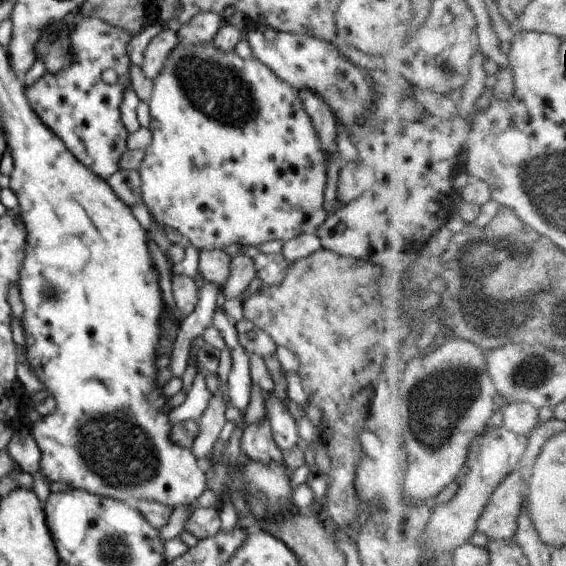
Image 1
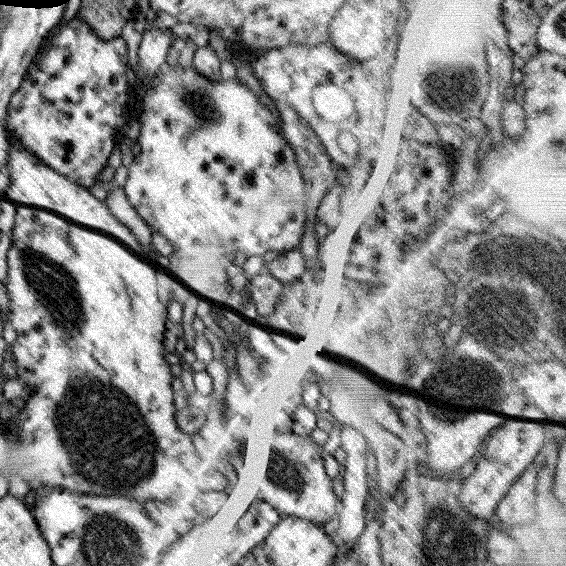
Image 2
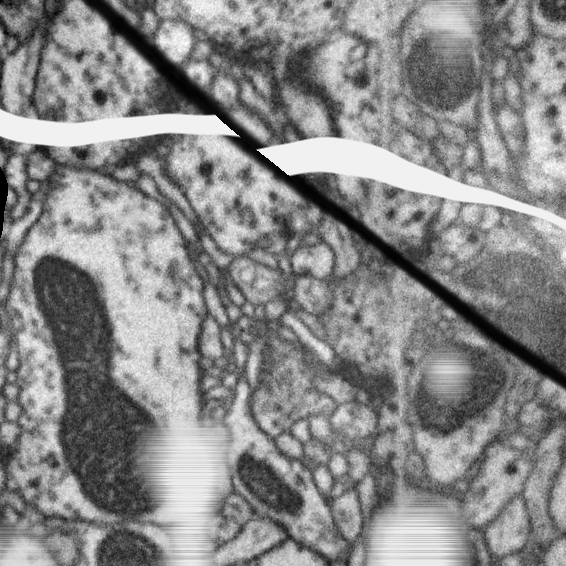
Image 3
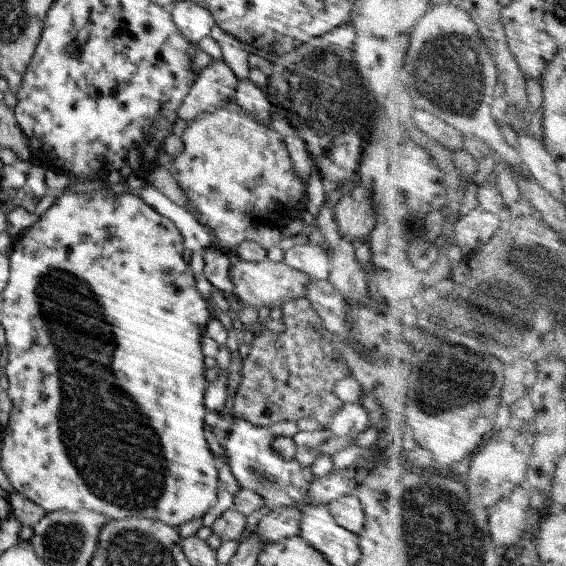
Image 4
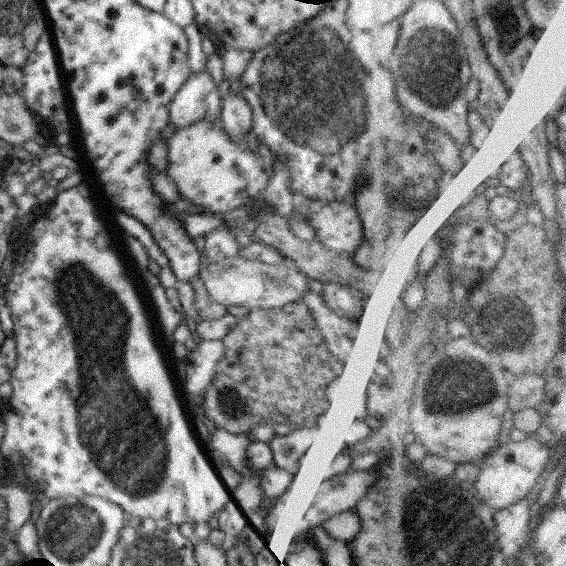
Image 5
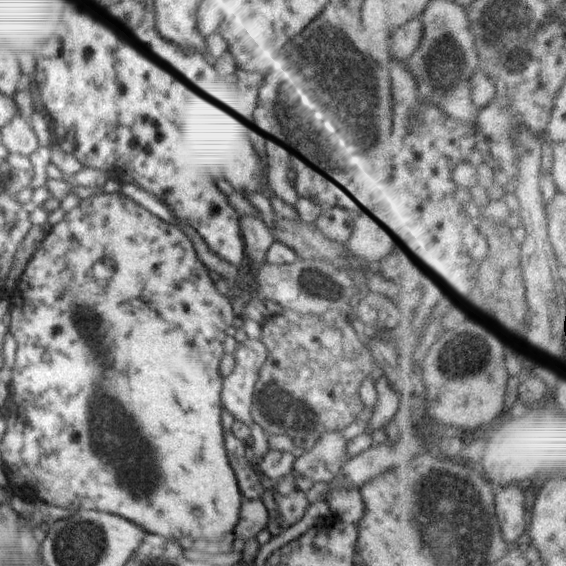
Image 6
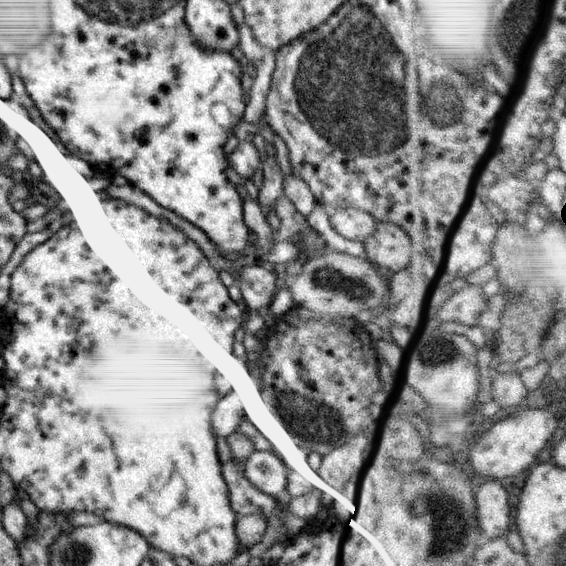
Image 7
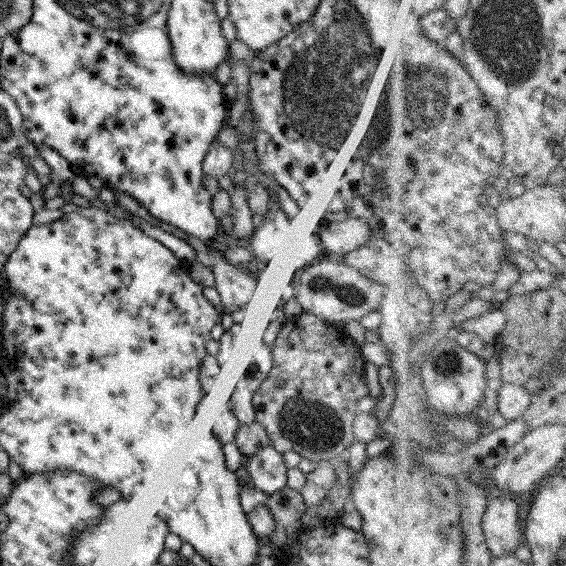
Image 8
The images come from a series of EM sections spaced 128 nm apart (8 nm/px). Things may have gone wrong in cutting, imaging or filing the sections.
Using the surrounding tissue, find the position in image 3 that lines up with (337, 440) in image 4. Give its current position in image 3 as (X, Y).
(343, 443)

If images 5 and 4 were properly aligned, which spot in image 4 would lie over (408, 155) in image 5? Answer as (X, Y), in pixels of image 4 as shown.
(425, 156)

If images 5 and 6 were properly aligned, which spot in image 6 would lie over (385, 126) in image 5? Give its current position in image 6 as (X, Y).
(394, 131)

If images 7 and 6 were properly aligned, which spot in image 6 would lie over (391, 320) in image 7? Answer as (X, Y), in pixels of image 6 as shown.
(378, 317)

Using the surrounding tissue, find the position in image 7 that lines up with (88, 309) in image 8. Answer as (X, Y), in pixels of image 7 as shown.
(93, 324)

